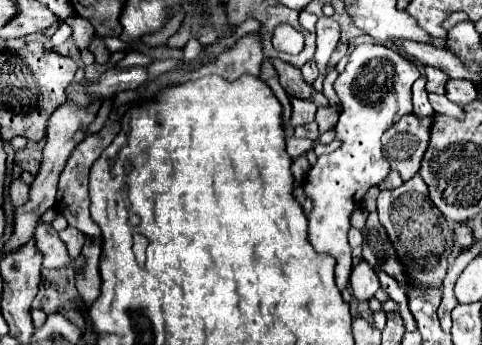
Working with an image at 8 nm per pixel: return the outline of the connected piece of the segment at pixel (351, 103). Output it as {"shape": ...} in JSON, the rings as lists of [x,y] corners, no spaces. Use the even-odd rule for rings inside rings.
{"shape":[[[362,43],[350,53],[344,73],[338,75],[338,79],[336,79],[336,91],[342,101],[342,113],[336,123],[336,139],[342,141],[342,147],[330,155],[318,157],[318,163],[308,171],[308,175],[304,179],[304,193],[312,199],[312,211],[308,213],[308,241],[318,253],[328,253],[336,259],[334,277],[336,277],[338,289],[344,289],[348,285],[350,271],[352,271],[352,255],[350,255],[352,249],[350,249],[348,237],[346,237],[348,229],[350,229],[350,213],[362,205],[362,197],[366,195],[366,191],[374,185],[380,185],[386,179],[386,175],[390,173],[390,163],[382,153],[380,137],[402,115],[412,113],[410,87],[418,77],[420,77],[420,69],[410,59],[402,57],[402,65],[400,65],[398,51],[394,51],[386,45],[380,45],[380,43]]]}

